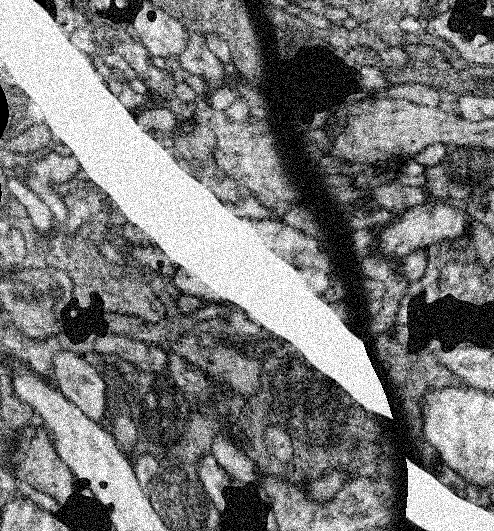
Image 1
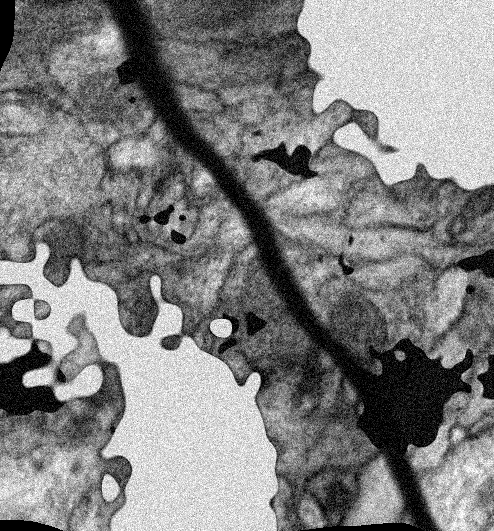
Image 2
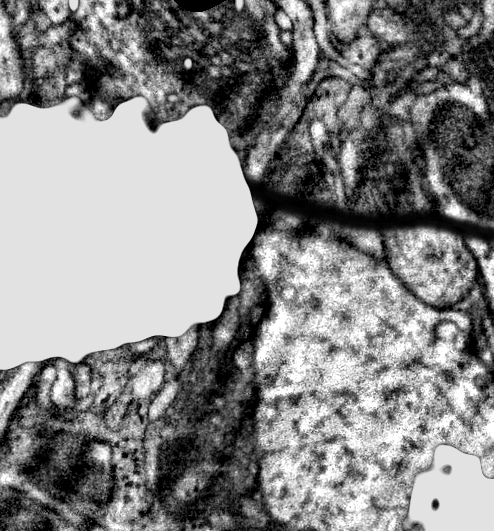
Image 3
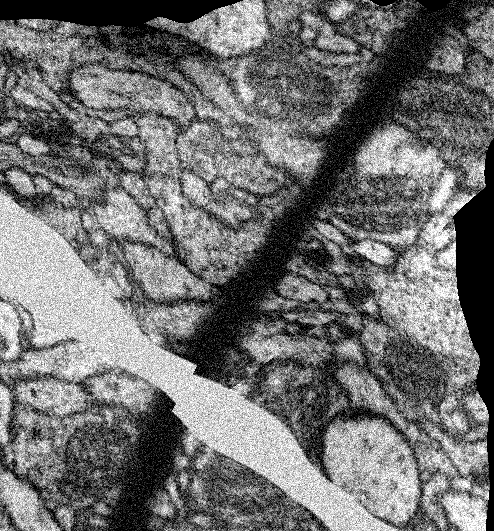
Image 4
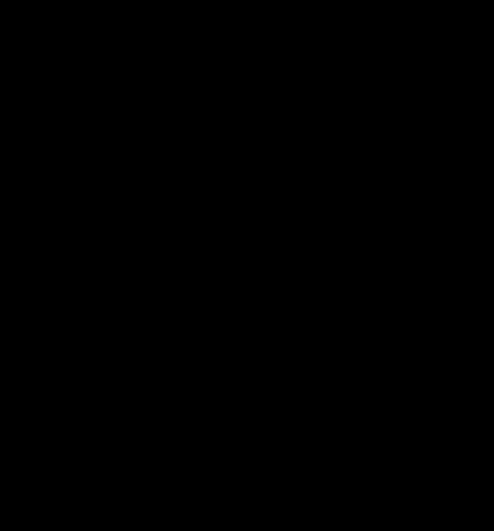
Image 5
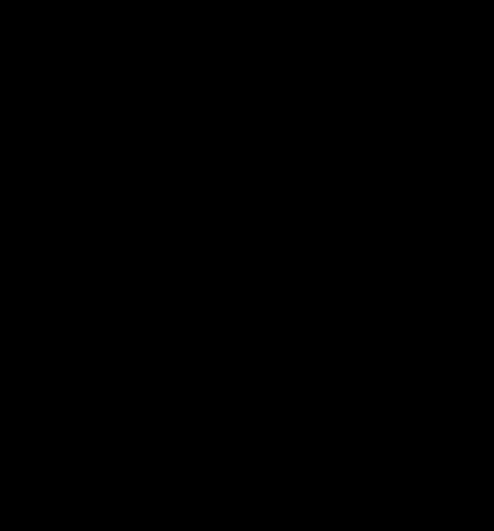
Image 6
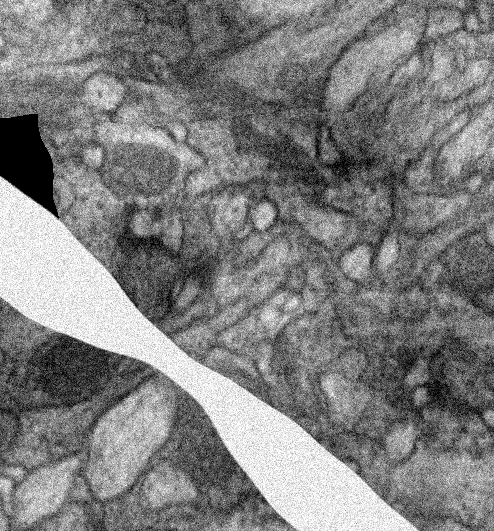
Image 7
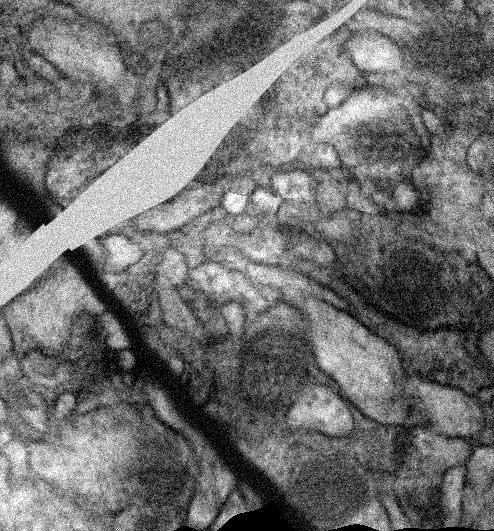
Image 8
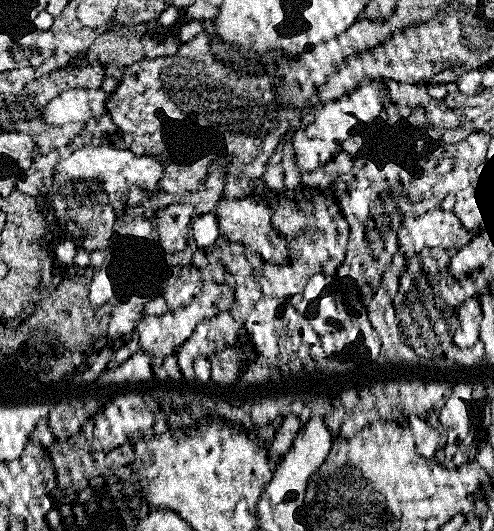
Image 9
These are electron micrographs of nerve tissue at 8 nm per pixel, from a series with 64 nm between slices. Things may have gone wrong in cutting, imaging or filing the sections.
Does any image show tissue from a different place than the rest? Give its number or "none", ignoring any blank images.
3

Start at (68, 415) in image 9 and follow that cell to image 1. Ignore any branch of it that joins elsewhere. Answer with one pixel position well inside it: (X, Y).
(465, 423)

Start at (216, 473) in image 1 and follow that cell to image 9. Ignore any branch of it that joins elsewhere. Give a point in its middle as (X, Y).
(281, 514)

